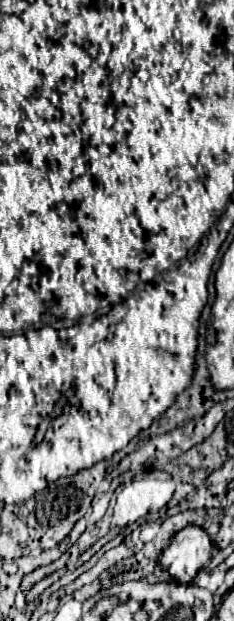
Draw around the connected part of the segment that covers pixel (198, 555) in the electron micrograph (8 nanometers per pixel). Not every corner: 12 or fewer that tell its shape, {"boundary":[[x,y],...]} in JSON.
{"boundary":[[199,526],[175,534],[159,556],[179,584],[191,584],[211,558]]}

